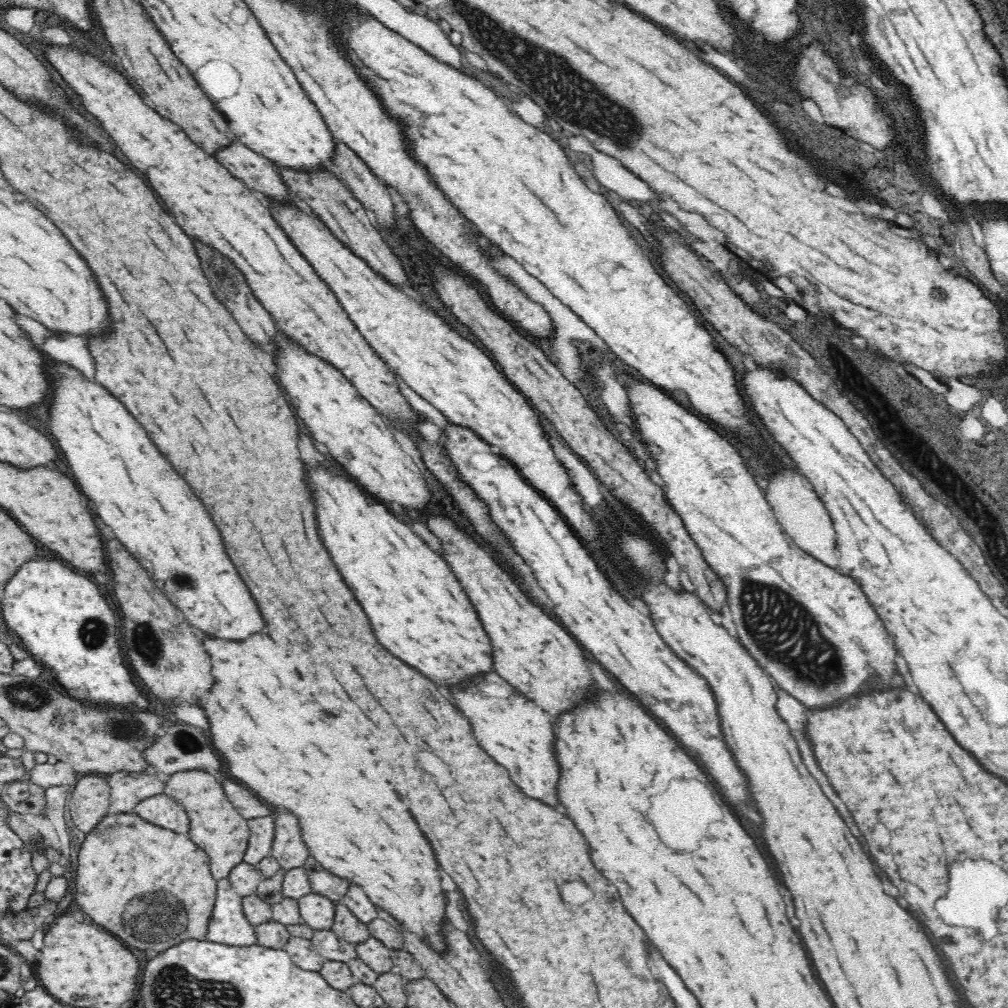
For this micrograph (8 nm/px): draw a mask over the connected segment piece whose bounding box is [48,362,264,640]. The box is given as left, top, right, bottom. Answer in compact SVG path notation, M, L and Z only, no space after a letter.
M56 362L48 368L48 374L52 380L52 410L48 416L50 432L66 454L70 470L82 488L80 492L94 502L96 514L106 522L106 526L110 526L110 530L114 530L116 538L132 552L132 556L140 560L142 568L154 578L158 588L162 588L192 626L200 628L204 634L234 640L260 632L264 626L262 616L258 616L256 602L228 560L220 532L216 530L210 514L192 494L188 484L176 474L170 462L158 452L136 418L104 386L88 380L74 366Z

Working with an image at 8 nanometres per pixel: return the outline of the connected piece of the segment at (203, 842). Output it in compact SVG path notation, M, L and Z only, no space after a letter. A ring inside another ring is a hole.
M190 770L190 772L175 772L165 784L165 793L178 800L188 816L190 816L190 836L208 856L210 868L216 880L228 879L229 872L243 861L243 856L249 843L250 827L248 821L234 810L231 800L226 798L223 784L220 784L212 774L204 770Z

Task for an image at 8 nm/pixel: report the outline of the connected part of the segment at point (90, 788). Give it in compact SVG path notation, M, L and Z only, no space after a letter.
M86 774L77 780L68 802L71 819L84 833L90 832L109 813L110 787L100 775Z

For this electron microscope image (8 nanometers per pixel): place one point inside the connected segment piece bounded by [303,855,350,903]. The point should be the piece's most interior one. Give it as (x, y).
(323, 882)

